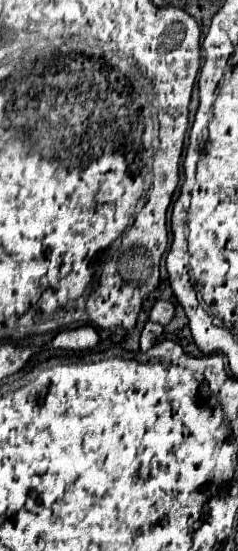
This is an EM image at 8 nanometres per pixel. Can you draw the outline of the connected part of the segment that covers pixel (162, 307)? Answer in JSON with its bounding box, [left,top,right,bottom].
[150,301,174,325]

